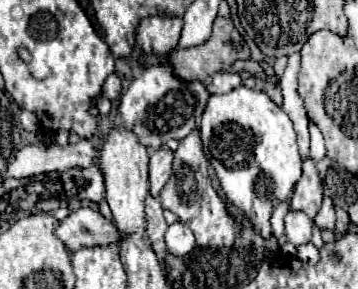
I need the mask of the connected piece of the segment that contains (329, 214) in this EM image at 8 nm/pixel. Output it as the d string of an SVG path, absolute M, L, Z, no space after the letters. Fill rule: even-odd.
M324 197L322 209L320 209L318 215L314 217L314 223L316 223L320 229L334 229L334 225L336 225L336 211L334 211L334 203L332 203L330 197Z

